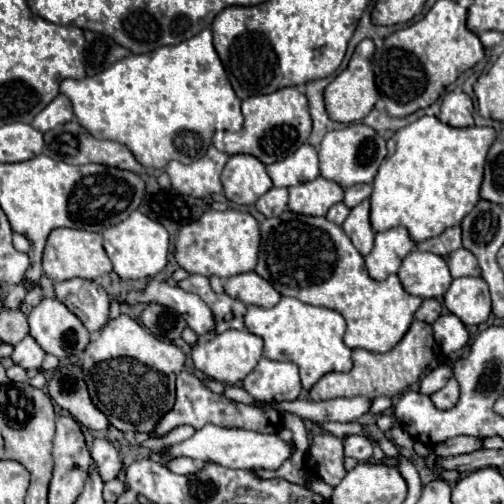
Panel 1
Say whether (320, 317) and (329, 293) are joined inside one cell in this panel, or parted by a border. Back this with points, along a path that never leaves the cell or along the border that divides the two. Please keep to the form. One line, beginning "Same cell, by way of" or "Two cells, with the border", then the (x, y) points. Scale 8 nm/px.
Two cells, with the border (286, 296), (297, 298), (312, 306), (323, 306), (324, 308), (330, 308), (330, 310), (339, 312), (347, 324), (343, 341), (348, 346)

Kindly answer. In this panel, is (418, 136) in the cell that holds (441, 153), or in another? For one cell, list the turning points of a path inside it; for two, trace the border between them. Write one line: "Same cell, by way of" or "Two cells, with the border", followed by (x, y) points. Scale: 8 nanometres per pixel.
Same cell, by way of (429, 148)

